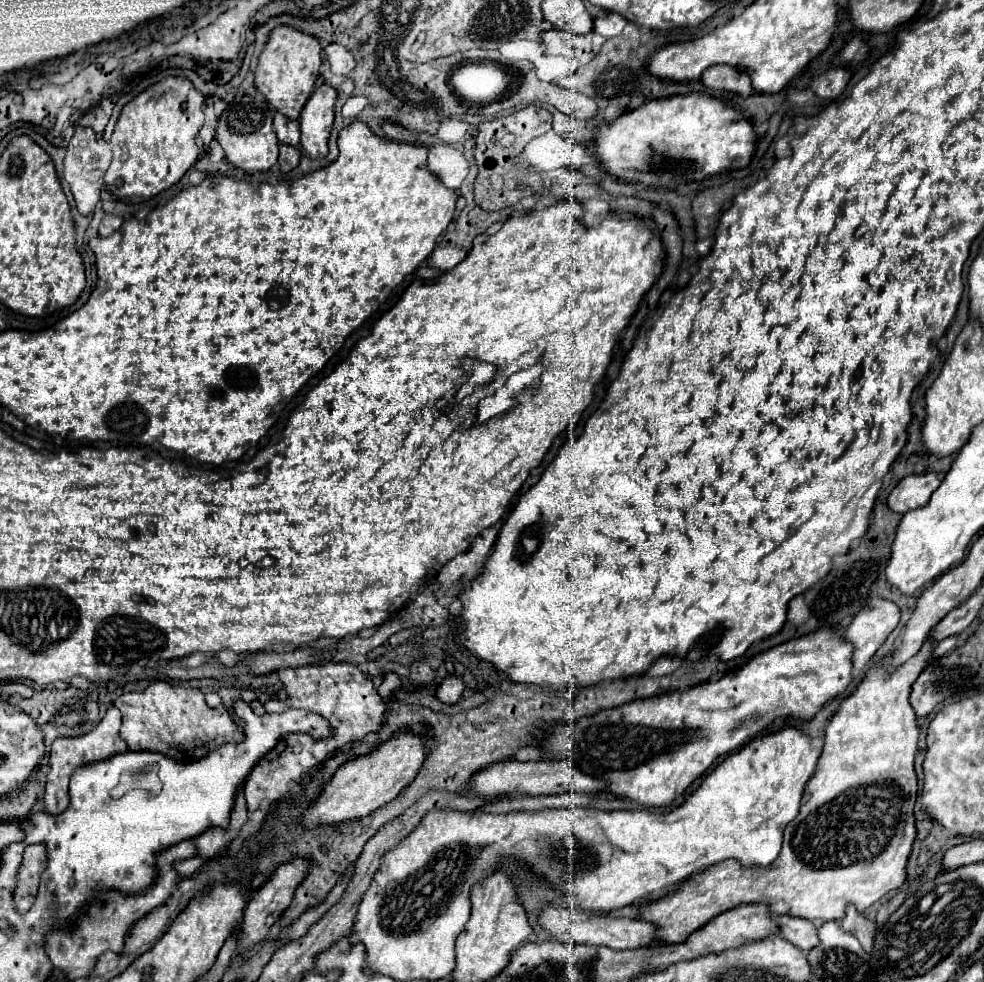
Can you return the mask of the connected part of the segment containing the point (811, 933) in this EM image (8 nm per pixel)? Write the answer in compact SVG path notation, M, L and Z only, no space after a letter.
M778 916L776 922L780 922L780 936L794 944L800 950L810 950L818 946L818 936L816 936L816 924L804 918L794 918L794 916Z

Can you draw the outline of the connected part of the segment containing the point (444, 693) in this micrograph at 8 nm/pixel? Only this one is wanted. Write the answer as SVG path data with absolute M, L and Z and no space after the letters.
M448 674L448 676L442 680L436 696L438 696L442 702L446 702L446 704L454 704L454 702L460 700L462 692L464 692L464 680L462 680L458 674Z

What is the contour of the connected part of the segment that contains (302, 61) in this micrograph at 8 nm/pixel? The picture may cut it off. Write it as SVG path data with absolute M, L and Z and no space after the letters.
M278 26L270 32L270 38L258 58L254 84L278 112L296 120L300 116L304 102L310 98L314 90L320 64L322 64L322 46L314 36L304 34L292 26Z

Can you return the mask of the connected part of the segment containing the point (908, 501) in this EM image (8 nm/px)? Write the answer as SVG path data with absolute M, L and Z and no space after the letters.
M936 472L910 474L898 482L898 486L888 496L888 508L898 514L906 514L914 508L924 506L930 500L930 494L940 486Z

